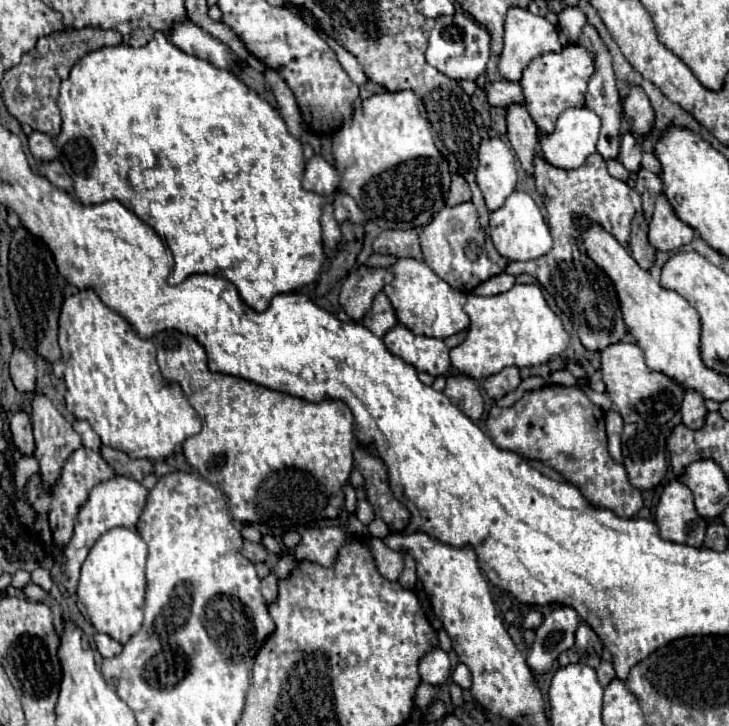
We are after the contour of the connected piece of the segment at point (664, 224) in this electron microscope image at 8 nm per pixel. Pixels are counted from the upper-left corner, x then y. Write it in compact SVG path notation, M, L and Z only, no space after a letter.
M658 194L656 198L656 210L652 214L652 220L648 224L648 240L656 250L678 250L680 246L688 244L694 236L694 230L684 224L668 198L664 194Z

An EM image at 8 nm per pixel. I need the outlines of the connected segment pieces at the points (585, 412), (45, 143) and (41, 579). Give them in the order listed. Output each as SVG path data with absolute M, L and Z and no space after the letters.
M542 386L526 392L514 406L492 406L486 418L486 430L502 450L518 452L526 458L538 458L560 472L570 484L590 482L590 502L614 510L620 518L634 518L643 507L638 488L628 482L622 464L616 464L606 448L604 418L598 416L596 404L578 386Z
M34 132L28 138L28 146L30 146L32 156L38 162L50 162L50 160L56 160L58 158L58 150L56 150L52 138L46 136L46 134L42 134L42 132Z
M38 568L32 572L32 582L42 586L44 590L50 590L52 588L52 578L50 578L50 572L46 568Z

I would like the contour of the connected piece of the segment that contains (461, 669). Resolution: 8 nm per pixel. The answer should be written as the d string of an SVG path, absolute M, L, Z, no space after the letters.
M458 664L454 670L452 670L452 680L460 686L460 688L468 688L470 686L470 670L466 664Z

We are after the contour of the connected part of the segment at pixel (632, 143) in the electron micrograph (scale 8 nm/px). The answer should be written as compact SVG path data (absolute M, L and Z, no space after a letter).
M632 132L622 134L622 144L620 144L620 154L618 160L624 164L626 170L638 172L640 170L640 160L642 160L642 146L634 138Z

